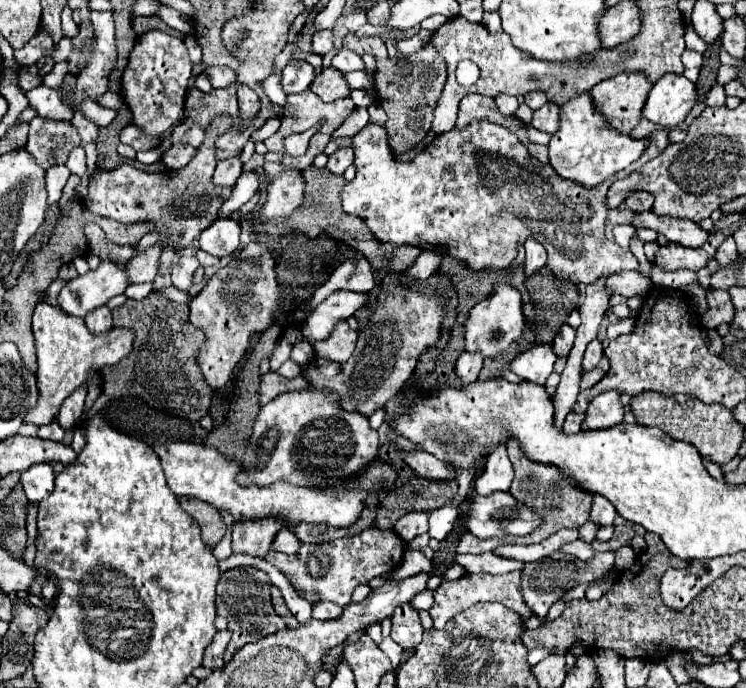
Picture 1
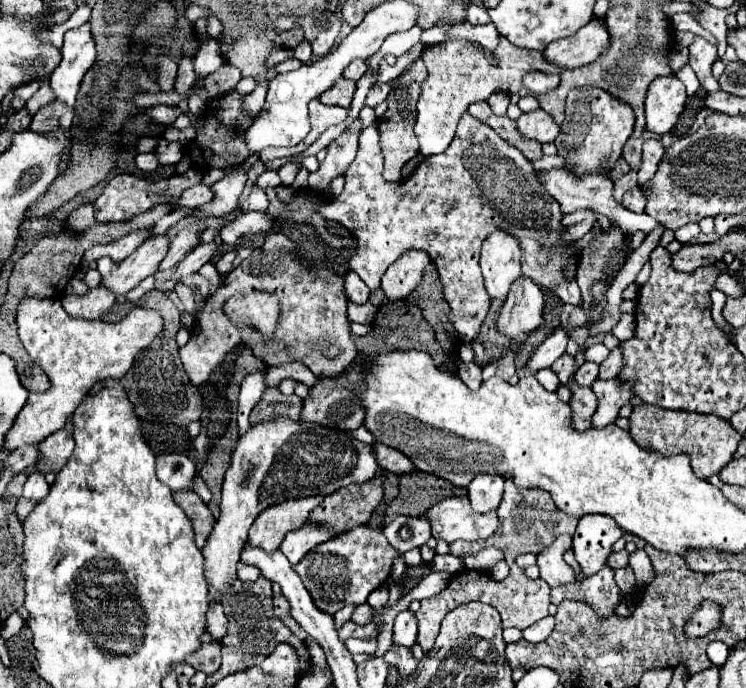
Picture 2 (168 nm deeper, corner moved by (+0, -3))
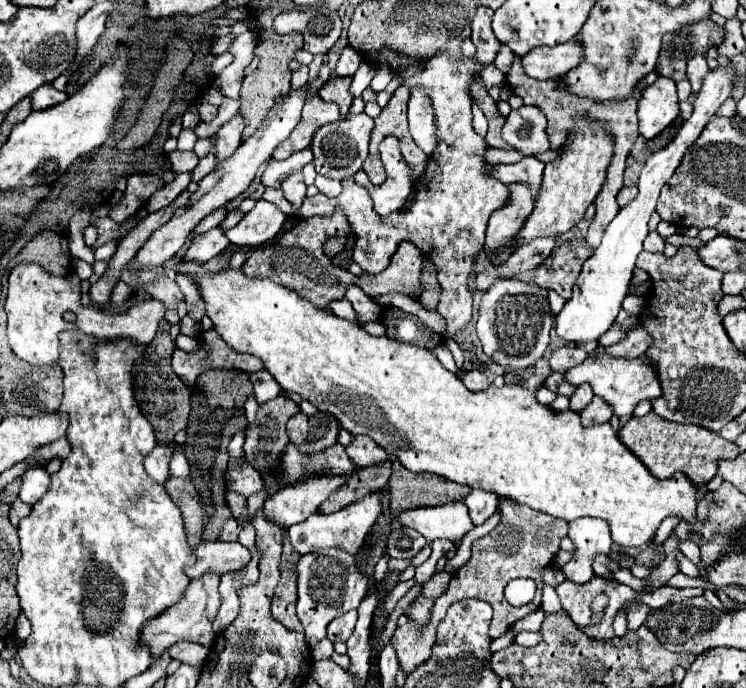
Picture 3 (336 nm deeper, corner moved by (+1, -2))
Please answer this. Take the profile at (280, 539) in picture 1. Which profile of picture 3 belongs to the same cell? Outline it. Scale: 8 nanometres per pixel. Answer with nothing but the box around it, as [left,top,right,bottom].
[288,492,382,554]

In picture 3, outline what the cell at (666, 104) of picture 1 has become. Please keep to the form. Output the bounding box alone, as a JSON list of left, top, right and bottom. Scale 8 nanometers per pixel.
[638,78,680,140]

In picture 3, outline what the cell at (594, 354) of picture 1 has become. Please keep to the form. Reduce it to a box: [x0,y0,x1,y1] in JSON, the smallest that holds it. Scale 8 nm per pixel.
[570,384,594,412]

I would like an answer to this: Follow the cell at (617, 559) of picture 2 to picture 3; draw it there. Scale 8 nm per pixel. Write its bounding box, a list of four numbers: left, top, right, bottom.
[594,556,612,578]

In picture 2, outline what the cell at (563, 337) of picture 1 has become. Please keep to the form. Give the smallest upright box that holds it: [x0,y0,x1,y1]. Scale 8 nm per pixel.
[551,355,577,385]

